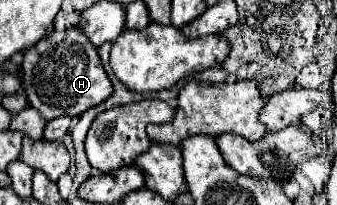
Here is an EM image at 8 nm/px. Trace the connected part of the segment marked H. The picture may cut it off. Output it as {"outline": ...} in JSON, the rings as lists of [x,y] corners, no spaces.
{"outline":[[[68,28],[62,32],[52,30],[36,46],[24,52],[22,90],[26,92],[30,106],[36,108],[44,120],[56,116],[80,116],[88,108],[108,100],[114,92],[96,48],[80,28]]]}

